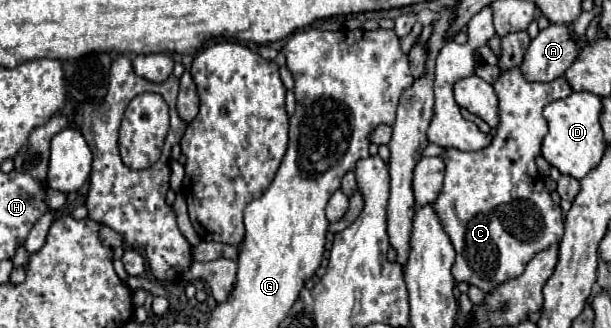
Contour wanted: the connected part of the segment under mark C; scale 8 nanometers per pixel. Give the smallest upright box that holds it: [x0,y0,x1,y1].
[433,66,571,292]

